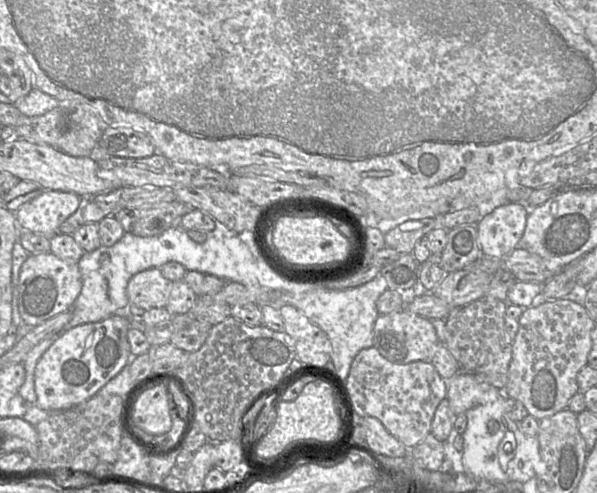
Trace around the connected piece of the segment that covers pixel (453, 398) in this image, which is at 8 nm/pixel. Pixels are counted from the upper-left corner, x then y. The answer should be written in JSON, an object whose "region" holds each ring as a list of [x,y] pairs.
{"region":[[[459,372],[445,381],[446,398],[456,416],[475,406],[495,401],[503,391],[473,374],[465,372]]]}

